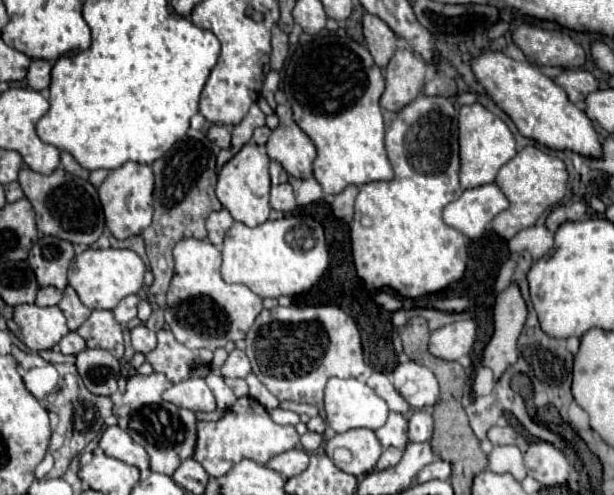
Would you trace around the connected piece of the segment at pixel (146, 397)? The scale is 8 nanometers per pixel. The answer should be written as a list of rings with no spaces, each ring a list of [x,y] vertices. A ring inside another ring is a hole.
[[[163,373],[151,375],[133,375],[127,381],[127,391],[123,393],[121,405],[115,407],[119,427],[131,435],[131,439],[145,447],[151,459],[151,471],[173,475],[181,461],[193,457],[195,441],[197,441],[197,419],[189,409],[181,409],[163,401],[163,391],[171,385],[171,381]]]

